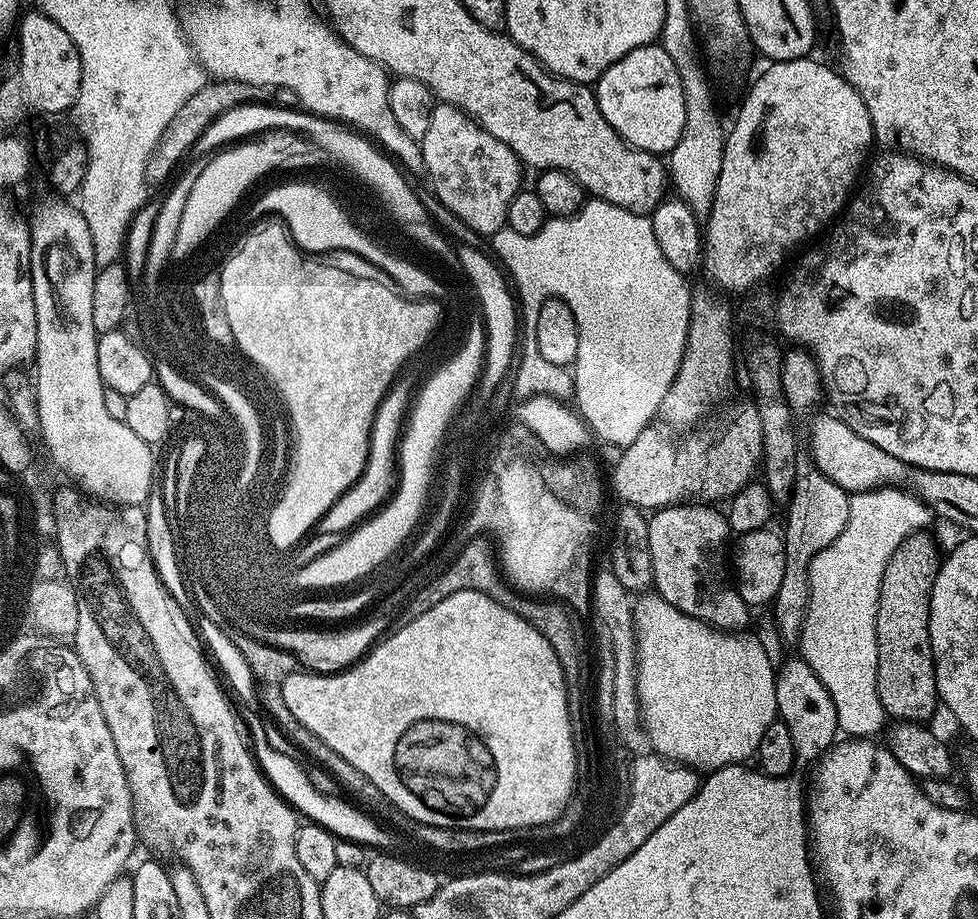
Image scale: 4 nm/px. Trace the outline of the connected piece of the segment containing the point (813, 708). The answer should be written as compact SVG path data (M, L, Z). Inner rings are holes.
M802 658L795 659L777 669L775 702L777 715L790 730L790 738L794 743L792 771L781 777L783 780L792 780L794 787L799 788L805 785L805 774L809 771L810 765L835 743L840 731L837 726L837 707L834 706L825 684L814 674L808 663Z

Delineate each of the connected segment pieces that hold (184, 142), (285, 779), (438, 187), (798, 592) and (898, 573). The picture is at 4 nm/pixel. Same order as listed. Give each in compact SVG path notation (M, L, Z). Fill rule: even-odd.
M233 80L206 82L202 86L202 90L198 90L198 94L190 94L190 98L186 98L186 106L182 106L182 110L178 110L178 114L174 114L170 126L166 126L162 138L158 138L150 158L146 162L146 178L149 185L156 186L156 184L162 183L175 170L176 163L184 155L189 155L193 151L199 136L220 115L226 114L228 110L233 110L234 107L242 106L243 104L267 105L271 99L272 89L266 86L254 86L250 82L234 82Z
M245 707L240 712L241 721L250 737L253 755L256 757L261 771L271 781L275 791L284 800L287 800L297 813L300 813L302 816L304 814L305 816L303 817L311 823L321 825L337 839L347 840L348 843L363 844L374 850L382 850L386 844L394 844L396 842L396 838L392 838L390 834L382 832L380 828L376 828L372 822L368 822L358 812L354 814L354 810L348 808L346 803L342 804L342 796L321 793L310 780L307 772L292 758L293 755L274 750L270 746L268 738L266 738L263 717L257 714L258 712L255 709Z
M437 103L430 114L430 127L420 139L420 149L424 159L423 171L432 179L430 188L437 199L447 206L458 218L477 233L480 238L491 238L508 222L510 202L520 191L520 168L522 161L506 146L506 142L498 142L494 134L490 134L481 124L476 123L462 108L453 104Z
M800 460L796 465L796 480L791 488L790 500L786 505L786 524L782 527L784 549L786 550L786 571L782 585L772 603L777 620L775 623L783 632L797 633L808 610L809 602L809 564L826 546L834 542L846 522L849 521L849 493L844 492L836 483L830 482L825 475L812 468L811 463Z
M919 530L904 537L890 558L878 598L878 678L876 689L885 713L899 721L928 722L938 709L936 667L930 646L930 598L942 551L931 531Z

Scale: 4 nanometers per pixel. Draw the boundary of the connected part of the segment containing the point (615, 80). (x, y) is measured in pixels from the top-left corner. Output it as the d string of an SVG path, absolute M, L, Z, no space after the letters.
M659 43L630 50L630 54L611 64L596 81L594 91L602 118L632 147L668 154L682 138L686 125L682 80L673 59Z

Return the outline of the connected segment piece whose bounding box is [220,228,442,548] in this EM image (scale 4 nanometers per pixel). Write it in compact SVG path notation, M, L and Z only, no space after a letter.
M271 228L268 232L260 232L260 236L252 237L246 246L238 250L238 254L231 259L227 272L224 272L224 281L222 284L248 284L248 288L256 288L256 292L248 292L248 296L232 296L228 288L221 288L221 300L227 303L229 326L232 331L231 339L236 348L248 348L248 356L256 356L268 372L272 372L275 384L284 388L283 407L286 409L286 416L296 416L296 429L291 435L294 437L294 446L296 448L296 464L292 468L292 476L283 478L282 486L284 489L275 497L272 507L267 511L267 543L273 548L279 545L293 545L297 541L297 536L304 532L312 520L320 515L328 504L334 498L338 498L346 489L352 487L353 476L361 476L364 473L364 466L368 462L368 450L370 447L370 437L372 434L372 425L376 411L379 409L388 389L396 380L399 369L403 366L404 360L408 360L428 339L432 336L432 331L436 328L436 323L442 319L442 308L433 299L427 298L405 298L399 291L387 288L384 284L379 284L376 280L367 280L364 276L355 276L352 272L343 272L340 266L332 268L316 268L316 264L304 264L292 248L288 248L288 240L280 236L280 228Z

